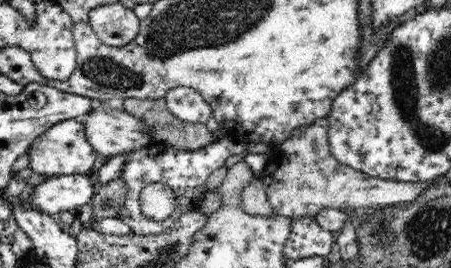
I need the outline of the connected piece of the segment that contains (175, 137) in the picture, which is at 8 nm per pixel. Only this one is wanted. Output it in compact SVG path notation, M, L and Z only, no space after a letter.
M124 98L124 112L142 118L154 130L157 142L173 146L183 151L195 151L207 144L217 141L217 134L227 137L228 131L223 127L216 127L209 131L206 124L186 122L176 118L167 109L163 99L147 100L140 98Z

